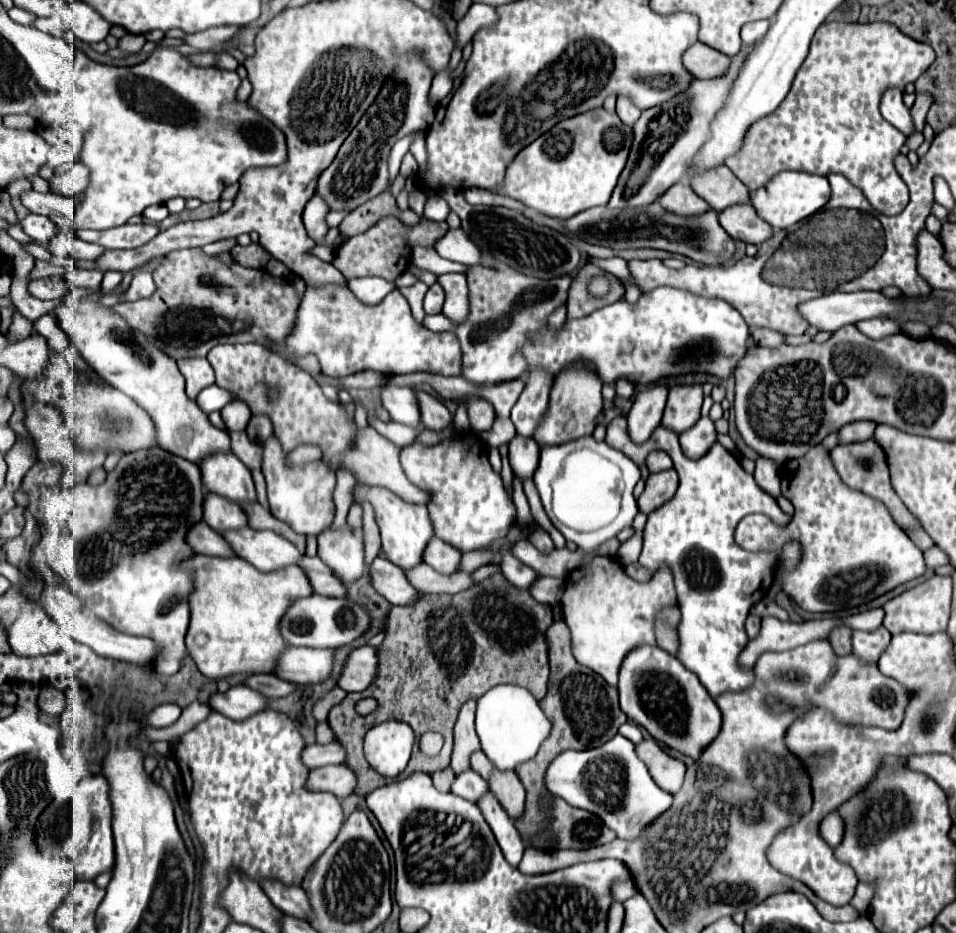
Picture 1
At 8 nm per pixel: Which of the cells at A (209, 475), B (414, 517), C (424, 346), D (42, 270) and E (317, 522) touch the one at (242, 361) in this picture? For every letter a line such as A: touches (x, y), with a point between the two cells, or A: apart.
A: apart
B: touches (393, 492)
C: touches (276, 352)
D: apart
E: touches (280, 442)

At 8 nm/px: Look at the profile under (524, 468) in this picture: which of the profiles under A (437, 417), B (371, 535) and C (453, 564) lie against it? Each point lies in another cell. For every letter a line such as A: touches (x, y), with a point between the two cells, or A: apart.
A: apart
B: apart
C: apart

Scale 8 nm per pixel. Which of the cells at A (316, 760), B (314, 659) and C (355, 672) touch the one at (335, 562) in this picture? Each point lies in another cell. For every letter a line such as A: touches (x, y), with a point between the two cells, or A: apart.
A: apart
B: apart
C: apart

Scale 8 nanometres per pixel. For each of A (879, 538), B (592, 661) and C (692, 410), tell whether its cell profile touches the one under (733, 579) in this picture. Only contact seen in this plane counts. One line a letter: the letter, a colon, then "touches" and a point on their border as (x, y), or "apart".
A: touches (761, 549)
B: touches (674, 578)
C: touches (669, 428)

